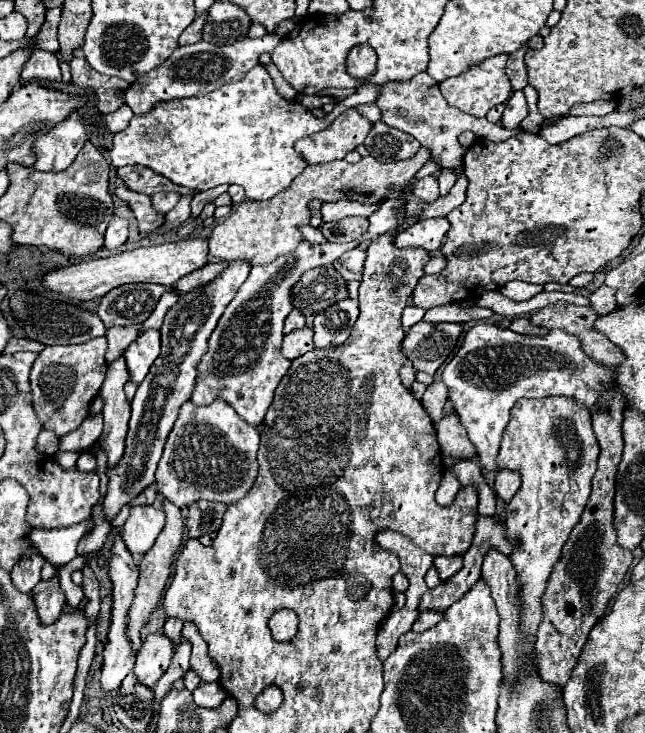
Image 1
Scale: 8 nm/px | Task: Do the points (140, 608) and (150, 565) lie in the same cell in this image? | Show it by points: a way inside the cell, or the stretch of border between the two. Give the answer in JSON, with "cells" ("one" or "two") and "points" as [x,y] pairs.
{"cells":"one","points":[[153,588]]}

